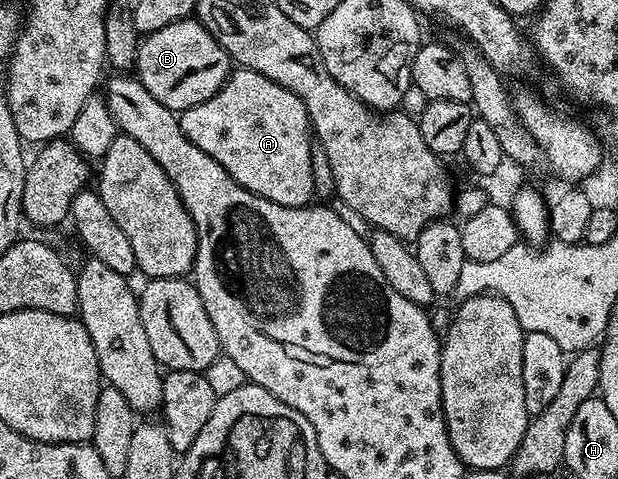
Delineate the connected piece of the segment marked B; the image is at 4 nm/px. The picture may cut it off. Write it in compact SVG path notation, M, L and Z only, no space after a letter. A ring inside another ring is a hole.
M187 17L172 21L162 29L147 34L138 44L136 77L168 109L181 113L208 101L226 84L232 60L227 51L204 29L197 18Z

